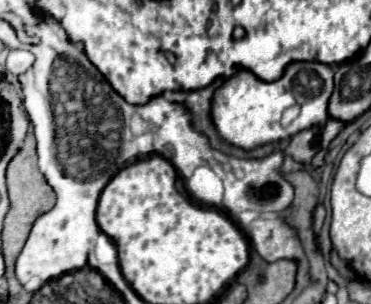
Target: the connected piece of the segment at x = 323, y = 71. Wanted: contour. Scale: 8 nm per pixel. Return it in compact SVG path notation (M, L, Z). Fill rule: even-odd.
M310 61L290 63L284 75L274 83L266 83L258 79L252 71L242 69L236 77L228 79L216 91L212 119L222 139L242 149L254 149L270 141L288 139L312 125L318 123L322 125L328 119L328 101L332 91L334 91L334 71L330 65L324 63L310 63ZM294 105L300 107L300 115L290 125L284 127L280 119L284 111Z

